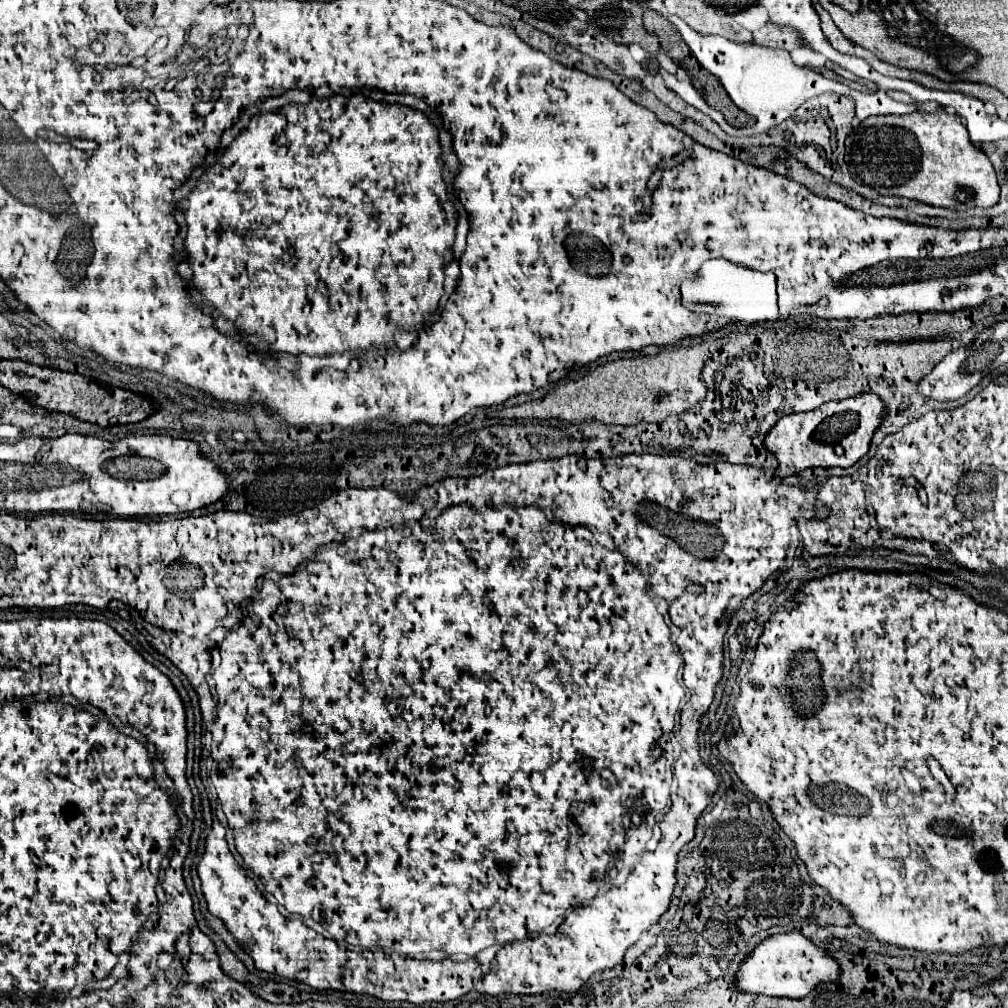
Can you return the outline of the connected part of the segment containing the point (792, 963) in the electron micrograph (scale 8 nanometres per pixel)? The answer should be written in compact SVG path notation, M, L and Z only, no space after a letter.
M802 932L776 934L756 946L754 954L744 960L738 972L738 990L750 994L766 994L778 998L806 998L820 982L838 982L840 964L830 956L826 948L816 946Z

